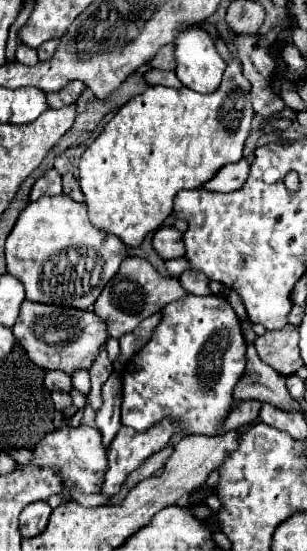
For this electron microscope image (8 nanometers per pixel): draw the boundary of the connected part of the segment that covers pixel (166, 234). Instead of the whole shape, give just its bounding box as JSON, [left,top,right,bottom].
[153,227,185,259]

